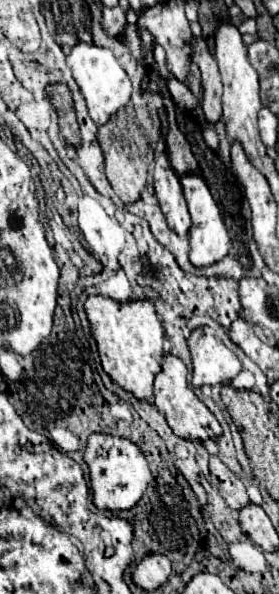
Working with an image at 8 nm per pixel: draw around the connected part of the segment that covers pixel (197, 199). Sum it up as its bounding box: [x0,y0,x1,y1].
[181,175,233,267]

